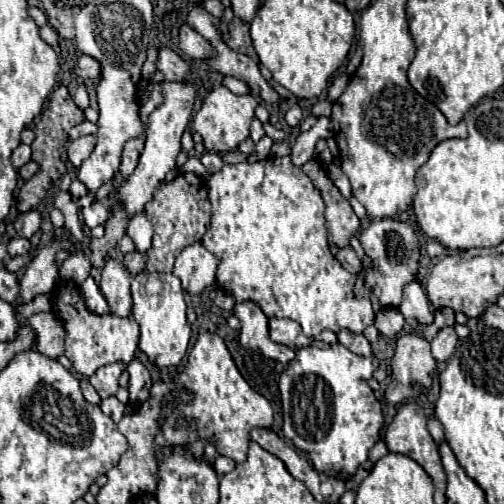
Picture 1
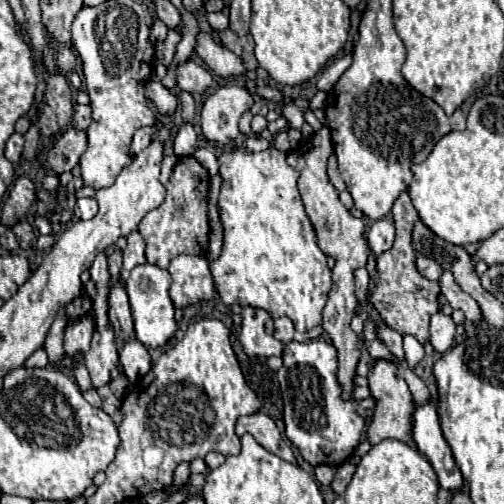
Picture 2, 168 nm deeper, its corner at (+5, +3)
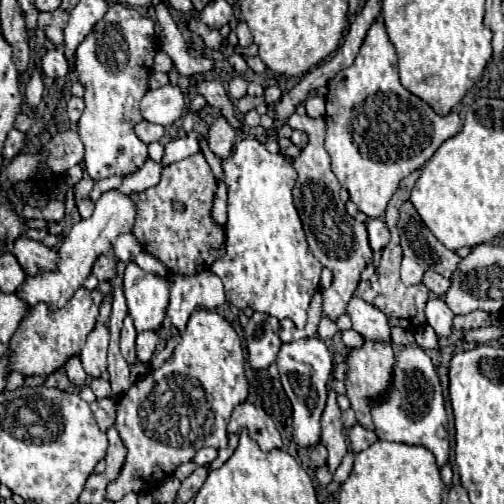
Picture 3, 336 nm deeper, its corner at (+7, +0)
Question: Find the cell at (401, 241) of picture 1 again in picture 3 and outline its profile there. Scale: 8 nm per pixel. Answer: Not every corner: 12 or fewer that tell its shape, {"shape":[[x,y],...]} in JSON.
{"shape":[[382,218],[368,220],[370,248],[382,250],[390,240],[390,230]]}

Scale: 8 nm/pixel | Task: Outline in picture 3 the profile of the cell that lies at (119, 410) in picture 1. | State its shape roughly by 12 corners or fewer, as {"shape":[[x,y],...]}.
{"shape":[[106,378],[90,382],[96,398],[110,398],[111,385]]}

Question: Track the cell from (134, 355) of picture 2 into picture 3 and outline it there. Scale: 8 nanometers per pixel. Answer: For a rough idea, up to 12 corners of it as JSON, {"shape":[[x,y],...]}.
{"shape":[[142,332],[136,338],[138,362],[150,362],[158,334]]}

